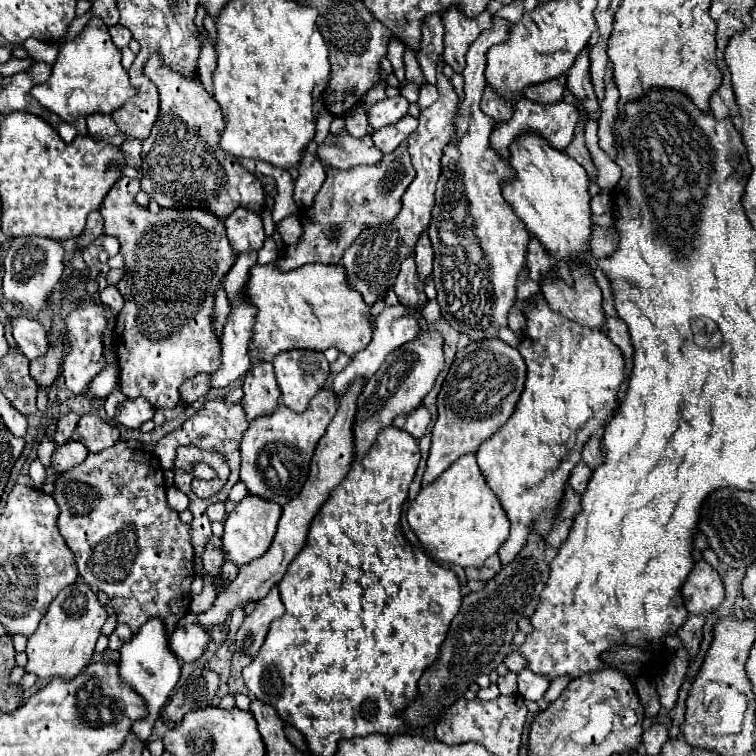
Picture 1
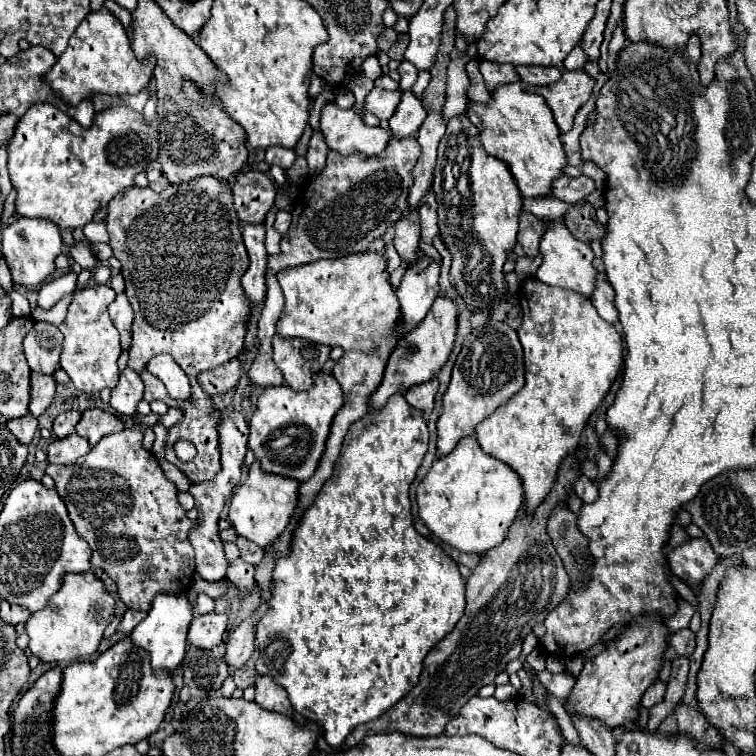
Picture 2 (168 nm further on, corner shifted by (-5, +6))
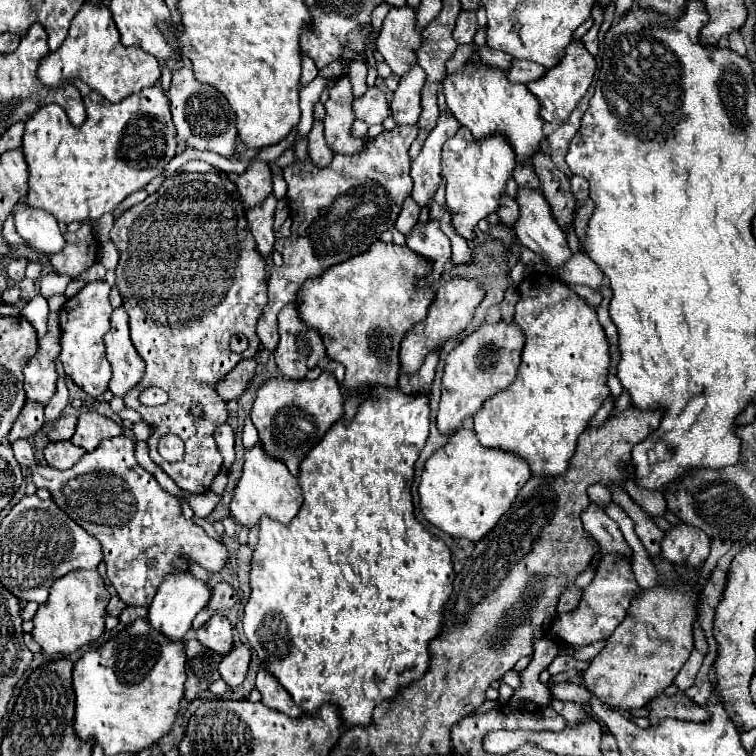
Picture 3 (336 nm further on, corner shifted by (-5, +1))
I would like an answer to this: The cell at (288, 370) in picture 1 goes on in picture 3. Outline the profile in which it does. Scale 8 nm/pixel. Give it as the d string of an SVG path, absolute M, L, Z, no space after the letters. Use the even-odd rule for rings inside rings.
M295 302L279 314L279 346L273 356L281 374L289 380L303 380L327 356L321 336L299 322Z

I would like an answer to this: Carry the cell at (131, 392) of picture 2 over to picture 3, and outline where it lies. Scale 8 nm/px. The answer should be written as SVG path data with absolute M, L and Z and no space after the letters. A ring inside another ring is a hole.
M123 306L113 310L111 330L105 334L105 346L107 360L113 368L109 390L123 398L141 382L141 376L145 374L145 362L141 362L141 356L129 338L129 318Z

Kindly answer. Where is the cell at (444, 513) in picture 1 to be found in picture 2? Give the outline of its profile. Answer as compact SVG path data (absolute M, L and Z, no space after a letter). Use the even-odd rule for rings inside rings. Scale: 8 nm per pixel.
M469 435L463 437L451 453L437 457L433 461L433 467L429 469L427 477L417 487L417 505L419 505L419 517L425 521L425 525L431 529L435 537L439 537L441 541L459 551L483 555L483 551L501 545L501 541L505 539L505 533L513 523L513 517L523 505L523 485L519 475L511 467L481 451L477 439Z

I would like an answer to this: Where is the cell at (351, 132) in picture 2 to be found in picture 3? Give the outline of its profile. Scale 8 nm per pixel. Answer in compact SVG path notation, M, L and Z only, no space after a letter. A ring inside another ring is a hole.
M347 76L339 78L337 84L331 88L329 92L329 100L325 102L325 140L327 146L337 154L347 154L347 156L355 156L355 154L363 154L363 150L367 148L367 144L371 142L369 136L363 138L355 138L351 134L351 126L353 126L353 96L351 96L351 82Z

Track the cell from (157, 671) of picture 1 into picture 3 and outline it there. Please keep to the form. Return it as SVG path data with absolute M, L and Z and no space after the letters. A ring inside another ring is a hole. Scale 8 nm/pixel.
M177 572L177 574L171 574L157 590L151 606L149 606L149 624L161 632L165 638L173 640L173 642L179 642L179 640L185 640L185 634L191 630L191 622L195 618L195 614L207 606L211 598L211 590L201 582L201 580L195 580L189 572Z

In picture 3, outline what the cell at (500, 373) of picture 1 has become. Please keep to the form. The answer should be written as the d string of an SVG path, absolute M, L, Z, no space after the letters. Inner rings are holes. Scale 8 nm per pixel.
M499 320L497 324L479 326L471 336L467 336L453 348L453 352L447 356L443 372L443 394L437 414L437 428L441 430L441 434L455 434L463 426L463 422L467 418L473 418L489 398L513 384L521 350L521 328L517 328L515 322L505 324L503 320Z

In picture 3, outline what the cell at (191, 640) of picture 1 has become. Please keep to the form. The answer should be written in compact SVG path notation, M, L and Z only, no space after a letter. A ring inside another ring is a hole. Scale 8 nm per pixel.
M211 616L207 624L203 624L201 628L195 630L195 638L207 646L209 650L217 652L217 654L227 654L233 648L233 626L229 624L229 620L225 616Z

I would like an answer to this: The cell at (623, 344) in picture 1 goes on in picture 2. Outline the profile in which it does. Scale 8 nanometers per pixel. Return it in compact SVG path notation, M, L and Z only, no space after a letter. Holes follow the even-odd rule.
M597 279L595 293L591 295L591 301L593 301L597 313L599 313L607 323L617 323L617 309L615 309L615 305L613 305L613 297L615 297L615 291L613 291L613 287L609 285L609 281Z

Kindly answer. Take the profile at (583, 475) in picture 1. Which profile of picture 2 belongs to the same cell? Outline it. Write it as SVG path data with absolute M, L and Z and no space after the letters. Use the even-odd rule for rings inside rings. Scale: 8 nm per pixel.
M579 477L575 483L575 493L581 497L583 503L593 503L599 497L599 489L595 487L593 481L589 481L587 477Z

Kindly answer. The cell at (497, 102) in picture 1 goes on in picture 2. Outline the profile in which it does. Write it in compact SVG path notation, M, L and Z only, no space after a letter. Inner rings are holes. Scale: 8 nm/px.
M481 61L479 71L483 73L483 79L485 79L485 85L487 85L489 91L493 87L497 87L499 83L513 83L513 81L519 79L513 65L497 65L497 63L491 63L491 61Z

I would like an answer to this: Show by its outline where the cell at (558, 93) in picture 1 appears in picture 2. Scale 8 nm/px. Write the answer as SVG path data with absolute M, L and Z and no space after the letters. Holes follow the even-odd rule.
M521 65L517 67L517 73L523 83L531 85L551 85L561 77L559 67L537 67L537 65Z

